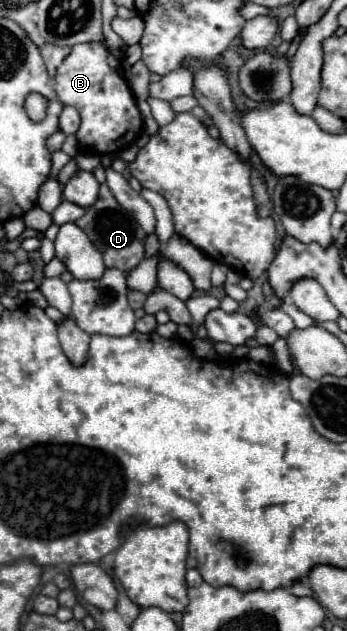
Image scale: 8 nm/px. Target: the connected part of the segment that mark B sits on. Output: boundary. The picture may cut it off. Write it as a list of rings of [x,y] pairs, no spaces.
[[[77,44],[73,46],[71,54],[63,60],[63,64],[57,68],[57,76],[55,76],[55,92],[59,100],[63,104],[77,108],[81,114],[81,126],[75,134],[79,148],[83,152],[93,152],[93,154],[117,154],[121,148],[131,146],[143,130],[143,118],[135,104],[133,92],[129,84],[123,80],[123,76],[117,70],[109,68],[107,56],[109,56],[109,50],[103,44]]]

